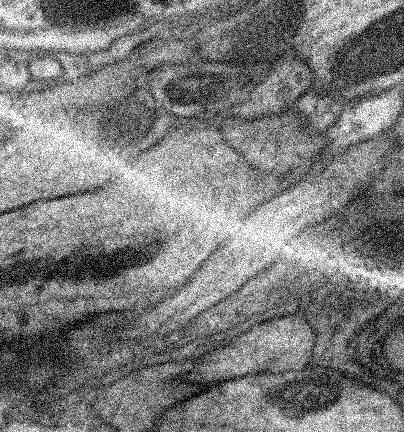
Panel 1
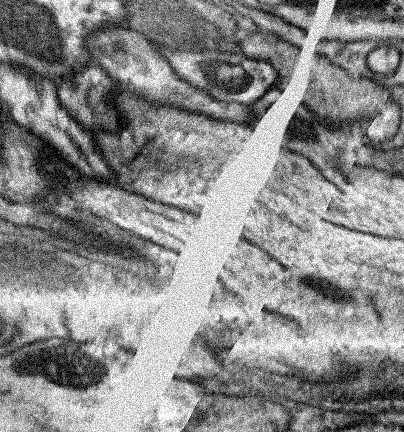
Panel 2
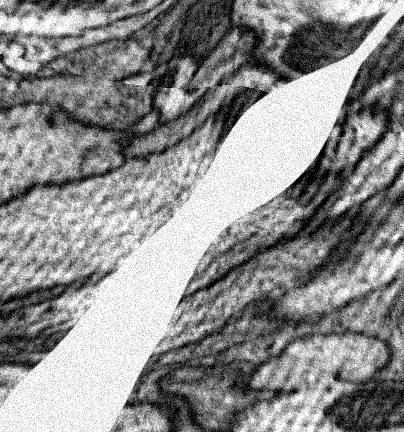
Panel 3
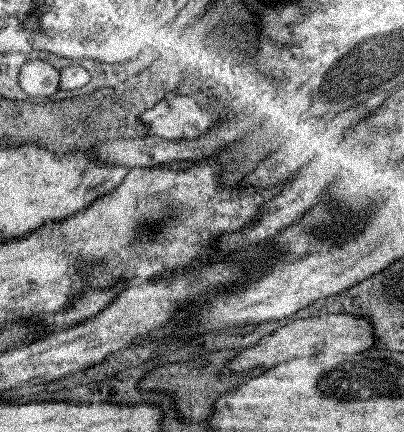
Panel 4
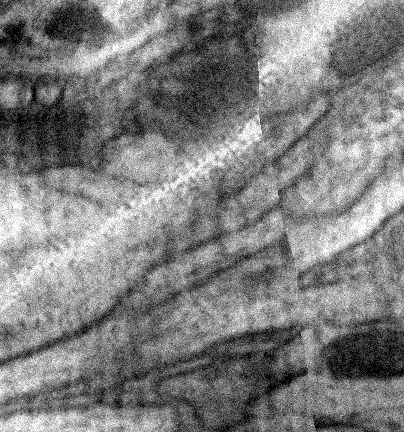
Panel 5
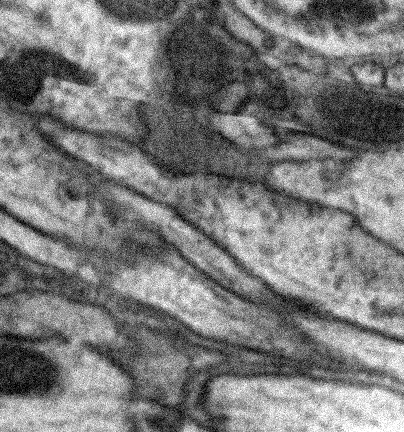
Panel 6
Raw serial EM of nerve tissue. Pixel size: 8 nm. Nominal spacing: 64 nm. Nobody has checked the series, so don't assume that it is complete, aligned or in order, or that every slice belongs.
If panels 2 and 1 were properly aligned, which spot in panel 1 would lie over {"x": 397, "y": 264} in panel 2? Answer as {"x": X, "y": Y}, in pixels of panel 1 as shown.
{"x": 42, "y": 224}

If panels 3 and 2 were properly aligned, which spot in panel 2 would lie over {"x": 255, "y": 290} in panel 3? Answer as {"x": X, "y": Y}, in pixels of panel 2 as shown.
{"x": 234, "y": 278}

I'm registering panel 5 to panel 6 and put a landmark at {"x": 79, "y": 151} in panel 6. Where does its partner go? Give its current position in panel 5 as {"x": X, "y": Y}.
{"x": 296, "y": 133}

